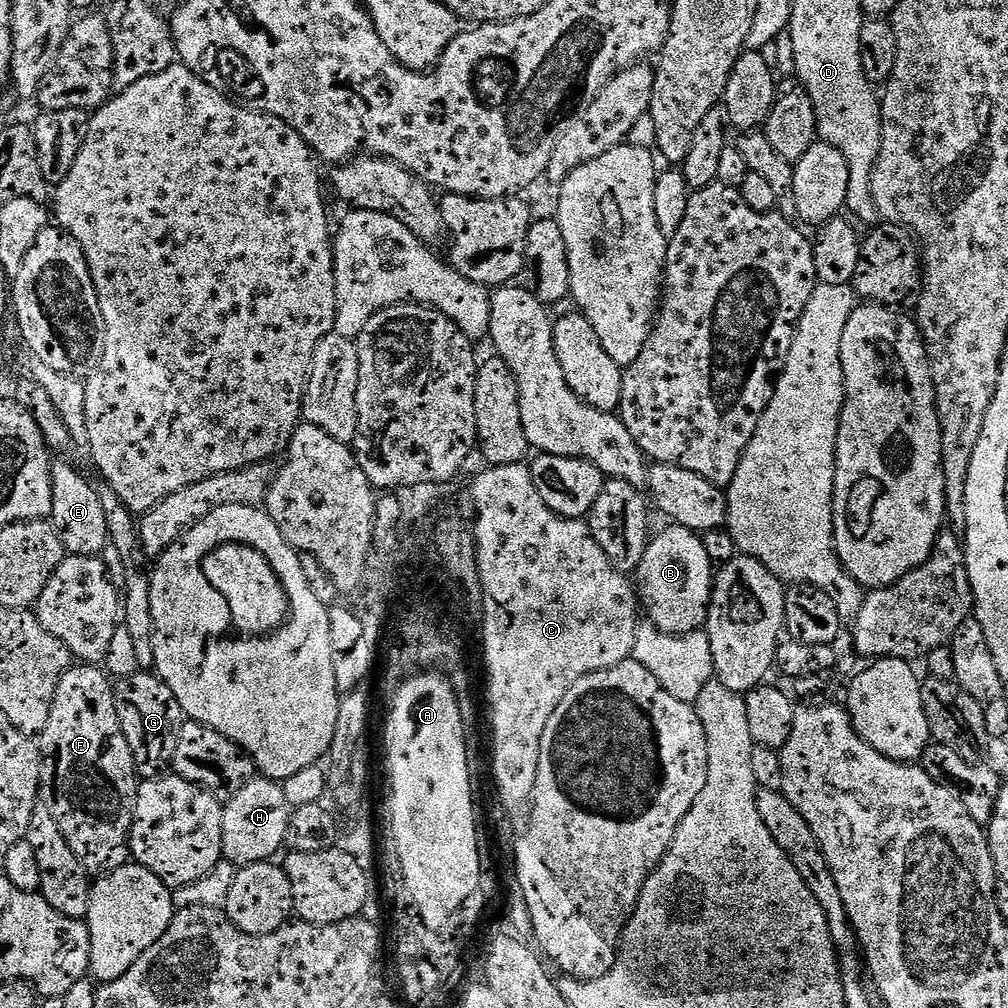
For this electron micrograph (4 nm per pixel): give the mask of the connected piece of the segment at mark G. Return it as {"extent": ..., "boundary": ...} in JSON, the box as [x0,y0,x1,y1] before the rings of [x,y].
{"extent":[115,670,185,780],"boundary":[[[148,670],[123,677],[115,689],[118,722],[122,722],[122,734],[126,734],[126,742],[130,742],[137,773],[145,780],[165,775],[172,768],[174,750],[178,750],[180,726],[185,719],[184,711],[178,706],[178,698],[174,698],[174,690]]]}

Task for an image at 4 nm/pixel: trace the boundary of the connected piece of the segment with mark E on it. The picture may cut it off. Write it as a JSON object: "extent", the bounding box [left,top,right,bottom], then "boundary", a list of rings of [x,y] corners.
{"extent":[50,462,110,556],"boundary":[[[56,462],[52,466],[52,489],[54,490],[54,502],[50,523],[59,534],[65,553],[73,556],[100,556],[103,548],[109,547],[110,541],[106,530],[106,510],[102,510],[102,498],[98,498],[96,493],[97,485],[91,484],[74,465]]]}

